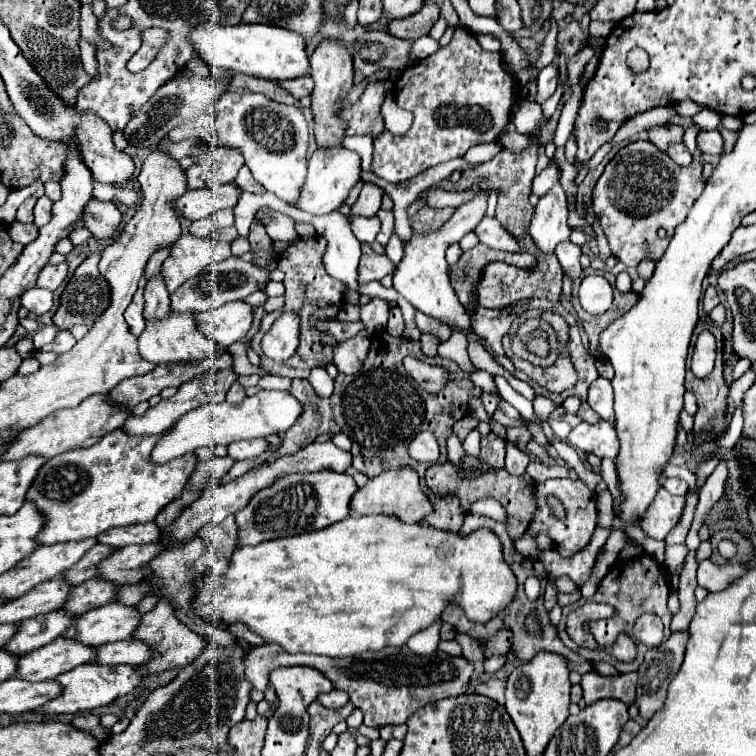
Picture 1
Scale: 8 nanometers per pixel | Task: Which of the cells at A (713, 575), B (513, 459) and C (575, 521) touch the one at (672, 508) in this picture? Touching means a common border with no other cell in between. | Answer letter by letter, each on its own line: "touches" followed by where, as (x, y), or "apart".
A: apart
B: apart
C: apart

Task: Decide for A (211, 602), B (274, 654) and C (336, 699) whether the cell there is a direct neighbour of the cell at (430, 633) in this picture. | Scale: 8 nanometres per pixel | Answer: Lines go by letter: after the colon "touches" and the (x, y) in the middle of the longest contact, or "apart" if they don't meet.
A: touches (422, 629)
B: touches (419, 654)
C: apart

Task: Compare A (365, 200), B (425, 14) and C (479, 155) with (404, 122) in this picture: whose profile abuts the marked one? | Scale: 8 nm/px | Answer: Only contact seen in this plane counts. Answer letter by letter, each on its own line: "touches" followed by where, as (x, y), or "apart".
A: apart
B: apart
C: apart

